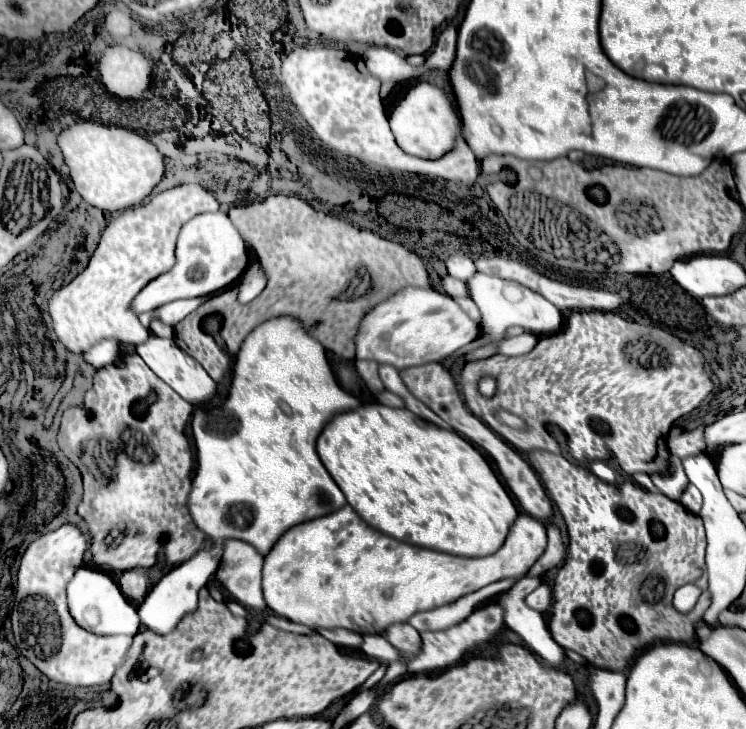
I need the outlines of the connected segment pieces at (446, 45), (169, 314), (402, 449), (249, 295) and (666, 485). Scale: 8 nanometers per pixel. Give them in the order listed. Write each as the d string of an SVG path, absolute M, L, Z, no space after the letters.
M450 22L446 26L446 30L440 34L438 42L436 42L436 50L434 54L428 56L426 64L424 64L424 72L428 72L430 68L438 68L438 70L448 70L448 66L452 64L454 58L454 50L456 50L456 28Z
M204 296L204 298L194 298L194 300L176 300L176 302L170 302L170 304L164 304L164 306L160 306L160 308L156 308L156 310L152 310L152 312L148 312L148 314L142 314L140 316L140 322L148 328L148 324L150 324L150 320L154 318L154 316L158 316L162 322L166 322L166 324L170 324L170 326L176 326L180 320L184 320L192 310L196 310L202 302L206 302L208 300L208 296Z
M372 404L372 406L362 406L360 410L356 412L344 412L344 414L338 414L334 416L332 422L326 424L326 428L322 430L320 438L318 438L318 456L322 460L322 464L326 466L328 474L332 476L332 480L338 484L338 488L344 492L348 504L358 512L358 516L372 528L396 538L396 540L402 540L402 542L408 542L408 544L414 544L414 546L424 546L424 548L432 548L432 550L438 550L438 552L446 552L446 554L454 554L454 556L488 556L488 554L494 554L500 544L504 542L506 534L508 534L508 528L510 524L518 518L518 508L514 506L514 500L512 496L508 494L508 490L498 482L498 476L496 472L490 468L488 460L470 444L466 442L462 436L458 436L456 432L448 432L448 430L442 430L442 428L436 428L434 424L430 422L424 422L420 420L418 416L414 416L410 410L406 408L388 408L388 406L382 406L382 404Z
M254 262L254 264L248 268L248 272L240 278L238 286L240 286L238 300L242 303L252 301L264 290L266 278L264 278L264 274L262 274L262 270L260 270L260 266L258 266L256 262Z
M670 456L670 464L668 464L668 470L662 472L662 474L652 474L650 480L654 482L654 486L668 498L672 500L680 500L682 498L682 492L686 490L686 486L690 484L688 482L688 476L684 472L684 466L682 466L682 460L678 456Z

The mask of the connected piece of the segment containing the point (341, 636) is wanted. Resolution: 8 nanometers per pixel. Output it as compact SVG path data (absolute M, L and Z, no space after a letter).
M316 628L318 634L328 638L330 642L338 646L358 646L360 644L360 634L348 632L348 630L326 630L326 628Z

